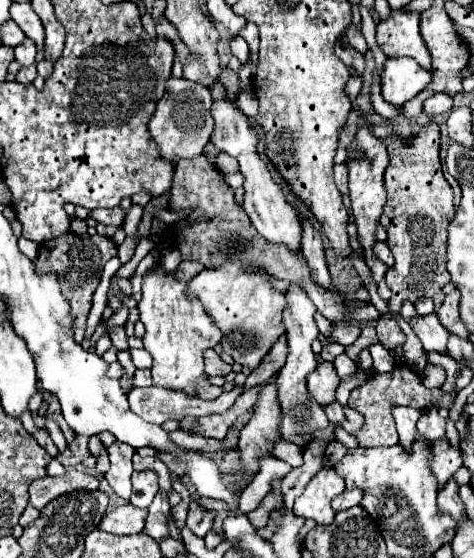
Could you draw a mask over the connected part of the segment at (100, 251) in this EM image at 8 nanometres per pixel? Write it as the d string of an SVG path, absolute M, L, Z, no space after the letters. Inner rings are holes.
M68 232L62 238L54 238L50 242L40 244L36 270L38 270L38 274L56 272L58 282L62 286L62 294L64 294L64 298L68 298L70 312L74 314L74 336L76 336L74 340L78 344L84 338L86 316L88 316L88 310L92 306L94 290L100 282L102 268L112 256L116 256L116 244L110 238L100 236L100 234L74 234L74 232Z

